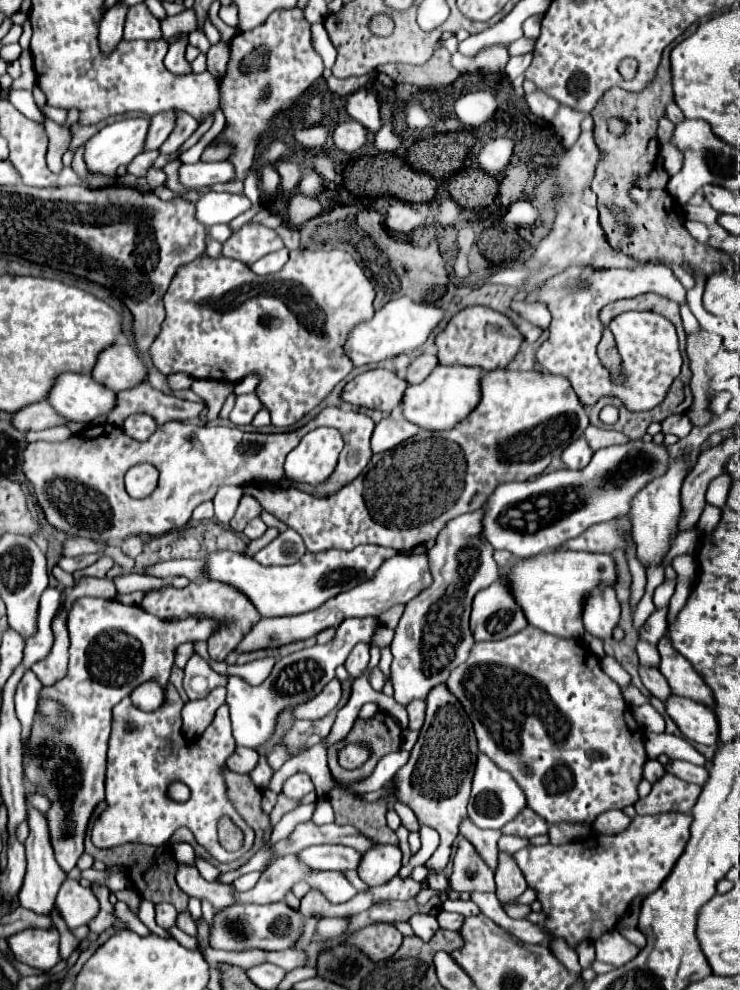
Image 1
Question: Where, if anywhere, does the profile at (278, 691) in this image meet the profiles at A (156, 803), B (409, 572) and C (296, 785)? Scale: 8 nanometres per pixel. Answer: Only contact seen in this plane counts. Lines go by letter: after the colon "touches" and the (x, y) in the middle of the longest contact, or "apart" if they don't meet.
A: touches (230, 724)
B: touches (357, 617)
C: apart

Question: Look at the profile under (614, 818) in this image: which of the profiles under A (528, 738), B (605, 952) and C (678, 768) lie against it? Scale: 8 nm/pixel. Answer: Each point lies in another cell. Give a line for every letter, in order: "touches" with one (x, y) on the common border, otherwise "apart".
A: touches (606, 811)
B: apart
C: apart

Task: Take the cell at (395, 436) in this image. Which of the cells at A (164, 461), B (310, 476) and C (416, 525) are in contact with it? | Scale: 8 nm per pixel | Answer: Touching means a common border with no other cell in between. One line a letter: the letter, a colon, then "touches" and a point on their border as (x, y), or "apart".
A: touches (370, 439)
B: apart
C: touches (399, 444)

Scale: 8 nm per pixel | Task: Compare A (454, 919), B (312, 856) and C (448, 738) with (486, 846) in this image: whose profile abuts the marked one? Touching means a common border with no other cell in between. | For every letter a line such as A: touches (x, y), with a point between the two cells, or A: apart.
A: apart
B: apart
C: touches (461, 823)

